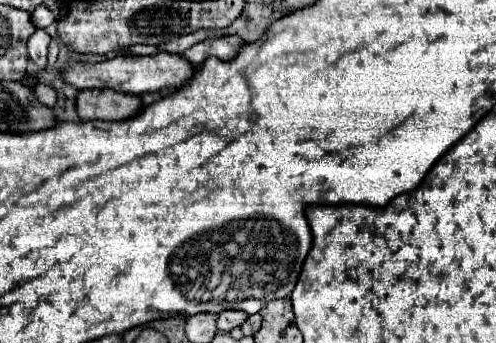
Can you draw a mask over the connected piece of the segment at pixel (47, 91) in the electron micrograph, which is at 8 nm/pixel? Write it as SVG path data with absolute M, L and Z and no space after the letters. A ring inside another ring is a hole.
M39 83L39 87L35 87L35 95L37 95L39 101L45 103L47 107L53 107L55 101L57 101L57 91L55 91L51 85L45 85L45 83Z

